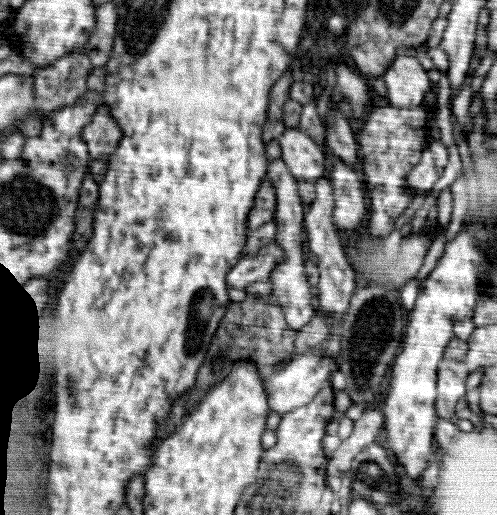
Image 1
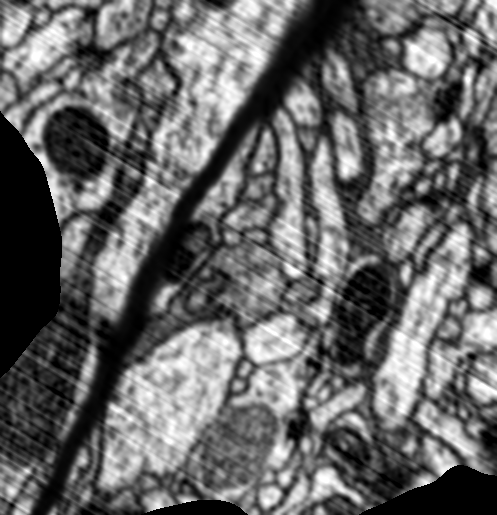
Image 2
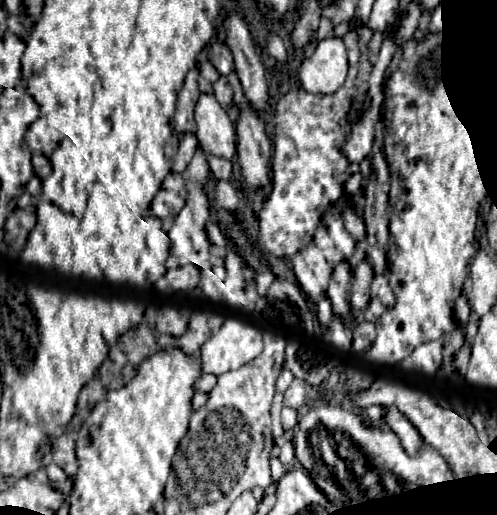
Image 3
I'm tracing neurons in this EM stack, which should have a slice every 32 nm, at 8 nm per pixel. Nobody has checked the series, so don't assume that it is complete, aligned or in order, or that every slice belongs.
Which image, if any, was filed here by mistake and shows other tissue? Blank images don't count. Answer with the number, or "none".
none

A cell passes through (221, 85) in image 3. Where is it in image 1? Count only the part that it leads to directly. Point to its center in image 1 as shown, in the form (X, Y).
(313, 127)

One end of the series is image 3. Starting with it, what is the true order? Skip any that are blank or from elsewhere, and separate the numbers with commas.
3, 2, 1

